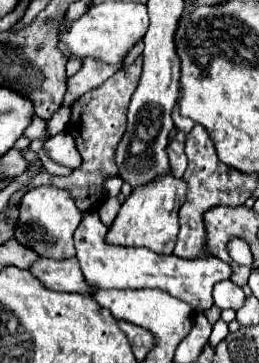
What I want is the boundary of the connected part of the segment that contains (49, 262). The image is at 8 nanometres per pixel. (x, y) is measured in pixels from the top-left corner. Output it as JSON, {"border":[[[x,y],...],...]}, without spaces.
{"border":[[[37,259],[29,267],[31,275],[39,279],[45,289],[51,291],[67,291],[67,293],[83,293],[85,295],[85,279],[81,279],[81,269],[77,259],[69,261],[53,261],[53,259]]]}

